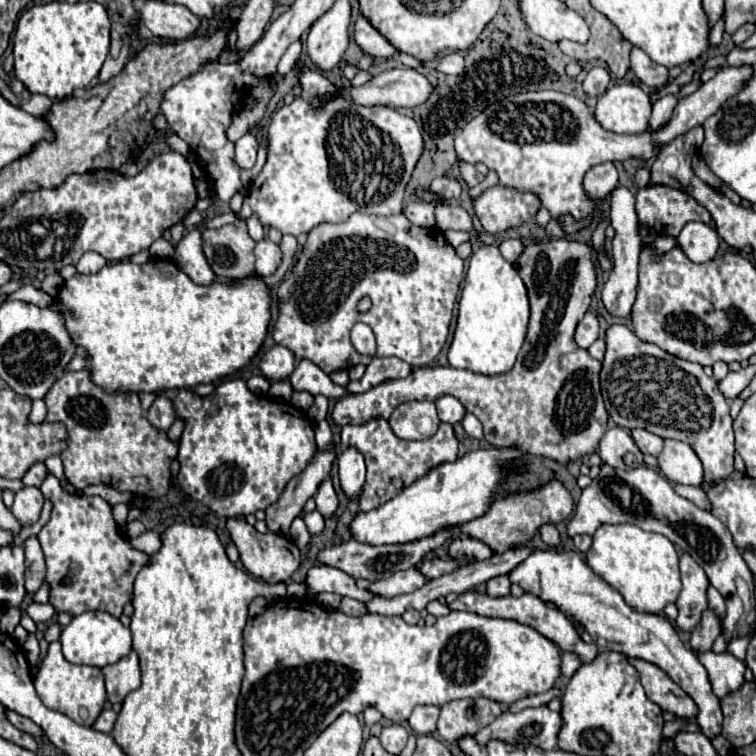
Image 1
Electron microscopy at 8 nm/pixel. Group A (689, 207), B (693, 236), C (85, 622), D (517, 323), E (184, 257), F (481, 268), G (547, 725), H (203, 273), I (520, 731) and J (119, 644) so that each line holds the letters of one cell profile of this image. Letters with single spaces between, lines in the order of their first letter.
A
B
C J
D F
E H
G I

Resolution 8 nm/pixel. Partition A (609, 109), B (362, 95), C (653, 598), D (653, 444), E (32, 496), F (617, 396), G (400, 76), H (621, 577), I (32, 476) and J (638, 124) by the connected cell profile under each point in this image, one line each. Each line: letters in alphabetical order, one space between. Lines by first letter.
A J
B G
C H
D
E
F
I

